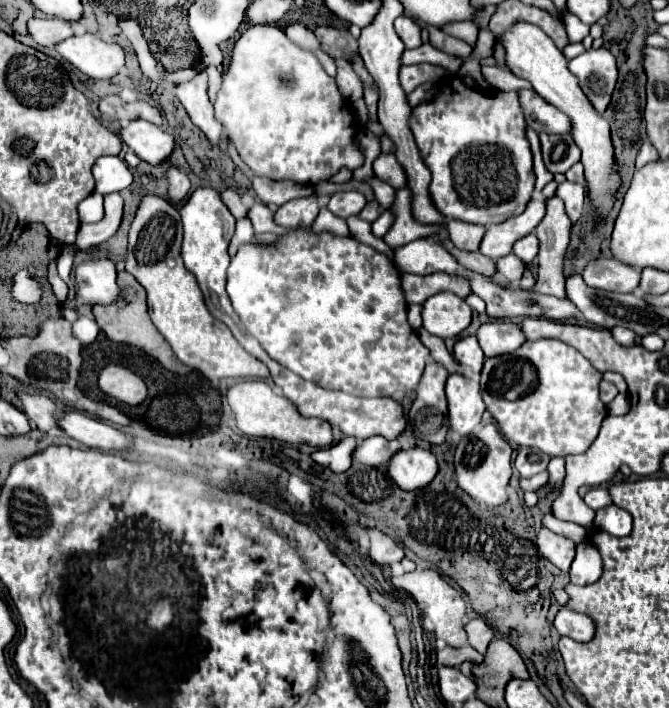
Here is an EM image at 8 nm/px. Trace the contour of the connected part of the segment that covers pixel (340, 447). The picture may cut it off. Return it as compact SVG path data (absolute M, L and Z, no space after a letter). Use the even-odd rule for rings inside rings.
M346 436L336 446L316 450L312 454L312 460L318 462L320 466L330 468L332 472L346 472L352 466L352 450L356 448L356 444L358 444L356 438Z

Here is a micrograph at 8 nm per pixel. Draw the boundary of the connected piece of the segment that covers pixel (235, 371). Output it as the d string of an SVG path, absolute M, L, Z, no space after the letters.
M144 196L130 228L126 270L146 288L150 318L174 354L186 366L202 372L206 378L268 378L268 368L248 354L232 336L228 326L216 320L206 304L196 276L182 262L182 220L176 208L166 200L152 204L154 196Z

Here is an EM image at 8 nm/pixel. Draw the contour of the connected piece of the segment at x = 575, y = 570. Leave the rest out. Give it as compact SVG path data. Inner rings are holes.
M589 542L576 546L574 562L570 567L570 582L586 586L596 582L602 576L602 558L600 553Z

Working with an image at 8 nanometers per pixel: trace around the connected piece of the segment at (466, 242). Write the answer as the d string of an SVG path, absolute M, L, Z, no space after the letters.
M450 220L446 224L446 230L448 230L448 236L456 248L476 252L486 228L478 226L478 224L466 224L462 220Z

